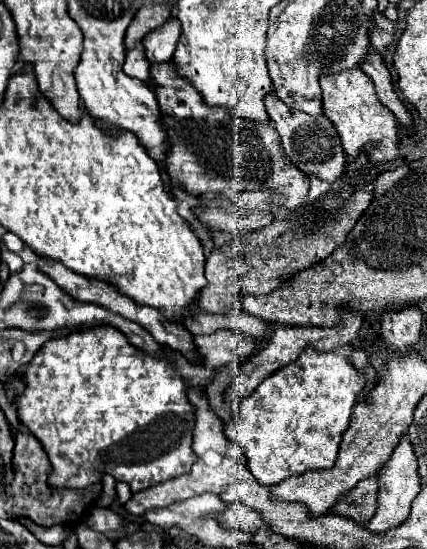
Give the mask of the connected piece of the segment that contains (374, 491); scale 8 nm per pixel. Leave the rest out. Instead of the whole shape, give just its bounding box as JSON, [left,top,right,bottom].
[332,475,378,525]

